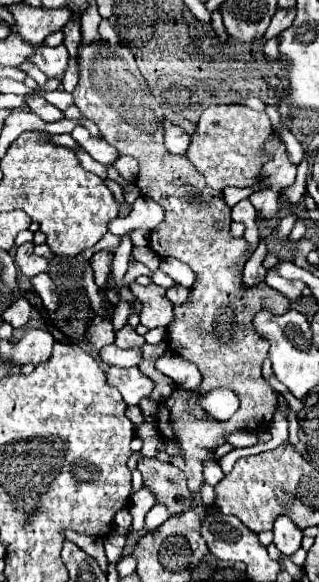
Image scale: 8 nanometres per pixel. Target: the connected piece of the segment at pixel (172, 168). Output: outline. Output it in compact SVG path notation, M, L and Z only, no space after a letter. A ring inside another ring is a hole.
M98 40L92 44L82 44L78 58L80 58L80 80L72 92L74 104L78 106L78 110L84 118L90 118L92 122L96 122L96 126L100 128L100 136L108 144L116 146L120 154L128 154L128 156L138 160L140 170L138 170L136 186L140 188L140 192L144 196L158 202L166 212L164 222L158 224L150 232L150 248L160 258L178 258L180 262L188 264L196 274L196 282L190 288L190 298L182 306L174 308L176 318L168 326L168 338L170 338L170 350L176 348L176 354L194 362L198 366L198 370L202 372L204 382L196 390L176 388L174 394L160 404L156 422L158 422L158 430L162 436L174 438L182 446L184 456L172 458L172 464L186 474L188 488L198 492L204 484L202 462L216 458L210 452L210 448L224 444L224 436L234 432L234 430L258 430L260 424L268 424L276 412L276 406L278 406L276 392L262 378L262 362L268 356L268 342L266 342L266 338L260 338L260 334L254 330L252 318L254 318L256 310L262 310L262 308L270 310L270 312L284 312L290 308L290 302L286 296L272 290L266 282L260 282L260 284L250 286L250 288L244 286L242 270L244 270L244 262L248 260L248 242L244 238L232 238L232 234L230 234L230 224L232 224L230 206L224 202L222 192L210 188L206 184L204 176L194 168L194 164L188 158L174 156L166 150L164 126L162 126L164 112L162 112L162 106L158 104L158 100L152 96L146 80L142 78L138 66L136 66L134 54L126 46L120 46L120 44L110 46L106 40ZM212 388L230 388L240 398L240 408L228 422L218 422L218 420L210 418L210 414L206 414L198 404L200 394L204 394Z

